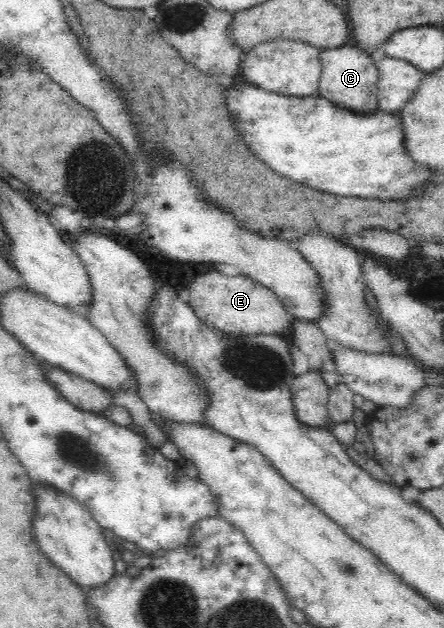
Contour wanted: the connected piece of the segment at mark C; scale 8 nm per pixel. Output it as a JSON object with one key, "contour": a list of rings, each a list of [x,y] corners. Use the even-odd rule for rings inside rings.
{"contour":[[[341,46],[320,53],[322,75],[318,95],[337,108],[369,114],[378,110],[377,83],[379,71],[375,61],[362,47]]]}

